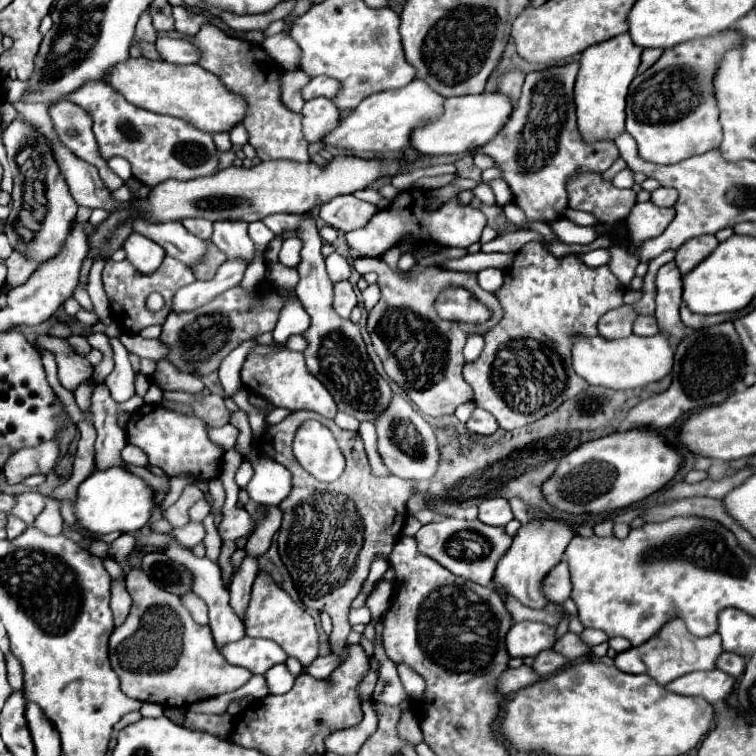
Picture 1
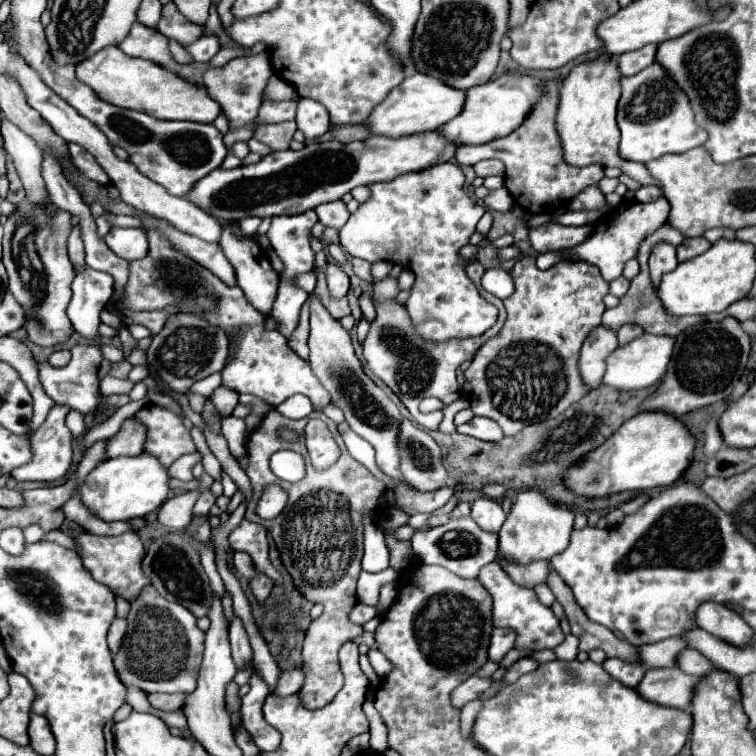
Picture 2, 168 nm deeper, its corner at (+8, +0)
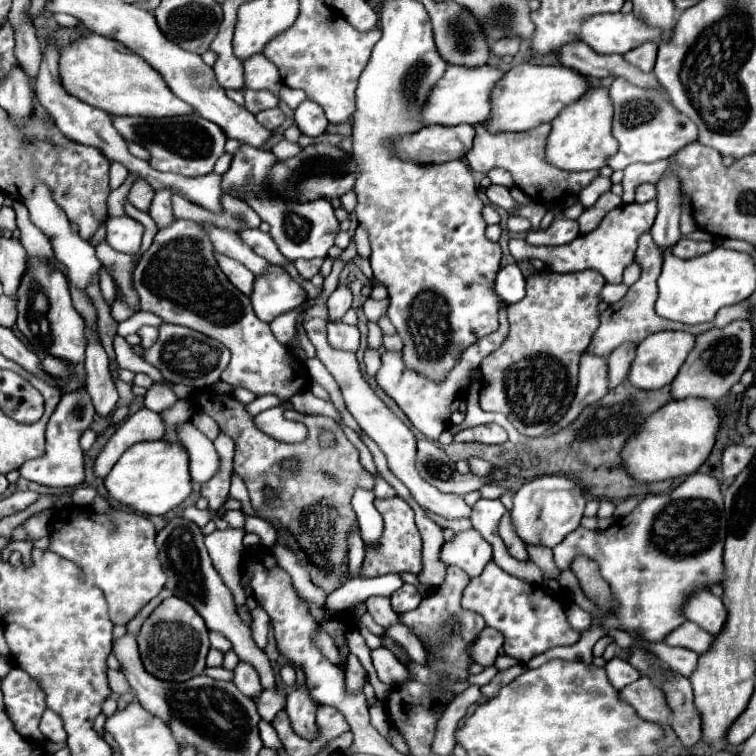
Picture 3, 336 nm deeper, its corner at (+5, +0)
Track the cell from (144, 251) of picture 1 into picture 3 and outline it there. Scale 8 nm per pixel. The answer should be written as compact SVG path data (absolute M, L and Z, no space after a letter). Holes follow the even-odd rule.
M127 215L121 217L109 217L107 223L107 243L121 253L133 255L141 247L141 237L143 237L143 225Z

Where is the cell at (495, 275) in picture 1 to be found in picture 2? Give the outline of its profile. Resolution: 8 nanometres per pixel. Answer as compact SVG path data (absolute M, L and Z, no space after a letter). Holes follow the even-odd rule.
M492 267L492 269L488 269L488 271L484 273L484 277L482 277L482 287L484 287L488 293L500 297L500 299L506 299L510 293L514 293L512 277L510 277L508 271L502 269L502 267Z

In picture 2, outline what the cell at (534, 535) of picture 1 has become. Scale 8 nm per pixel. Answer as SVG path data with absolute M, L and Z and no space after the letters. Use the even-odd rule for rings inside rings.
M522 491L516 495L510 515L506 517L500 529L500 545L498 545L498 563L518 563L526 565L540 559L550 559L568 547L568 539L572 533L574 511L566 507L556 507L544 493L540 491Z

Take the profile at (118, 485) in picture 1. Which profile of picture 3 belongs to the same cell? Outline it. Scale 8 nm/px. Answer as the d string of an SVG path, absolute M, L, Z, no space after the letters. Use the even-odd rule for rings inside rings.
M145 441L129 447L105 477L109 495L145 515L165 515L181 505L193 491L189 475L189 455L179 441Z

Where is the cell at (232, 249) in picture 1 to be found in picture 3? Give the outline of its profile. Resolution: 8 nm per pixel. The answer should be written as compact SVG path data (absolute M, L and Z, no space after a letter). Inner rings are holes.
M269 267L269 273L255 279L255 291L251 303L255 315L271 323L275 317L299 307L305 301L305 289L289 277L281 267Z

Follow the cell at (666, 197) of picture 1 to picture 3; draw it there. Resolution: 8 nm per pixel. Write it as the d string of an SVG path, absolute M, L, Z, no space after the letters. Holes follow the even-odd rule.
M641 183L635 191L635 201L643 203L643 201L649 201L649 199L655 199L657 191L655 191L655 185L649 185L649 183Z

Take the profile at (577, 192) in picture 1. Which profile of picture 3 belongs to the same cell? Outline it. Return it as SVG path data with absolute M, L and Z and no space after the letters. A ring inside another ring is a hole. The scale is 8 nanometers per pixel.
M557 207L555 209L555 221L551 223L551 227L545 229L545 231L529 231L529 235L527 235L525 241L533 243L535 247L541 247L541 245L555 247L555 245L567 245L567 243L571 243L577 235L579 235L577 223L565 219L563 217L563 209Z

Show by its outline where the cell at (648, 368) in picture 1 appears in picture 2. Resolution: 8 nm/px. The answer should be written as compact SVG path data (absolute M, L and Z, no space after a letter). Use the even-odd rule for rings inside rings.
M644 333L642 337L614 349L610 357L606 359L606 375L604 375L604 385L620 389L620 391L630 391L630 389L646 389L656 385L664 373L666 365L672 357L672 347L674 347L674 337L658 337Z

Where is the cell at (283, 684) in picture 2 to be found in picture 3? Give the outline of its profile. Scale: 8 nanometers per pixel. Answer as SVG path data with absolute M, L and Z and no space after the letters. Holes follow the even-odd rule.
M279 689L261 691L261 695L259 695L255 705L257 705L257 713L261 715L261 719L271 723L273 717L285 707L285 693L279 691Z

